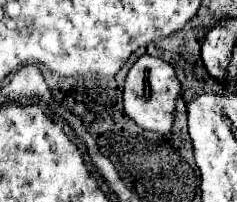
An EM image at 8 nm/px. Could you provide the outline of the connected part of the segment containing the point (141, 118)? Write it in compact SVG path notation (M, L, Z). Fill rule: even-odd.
M142 55L132 65L132 69L126 77L126 83L124 83L124 111L142 129L164 135L164 133L170 133L170 129L172 129L178 93L180 93L180 81L176 79L172 65L158 57ZM146 85L148 85L148 89L146 89Z

